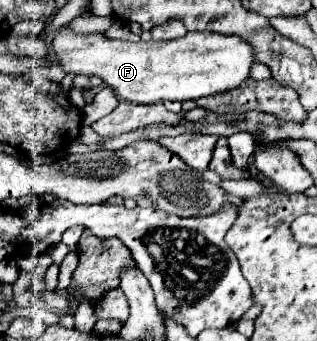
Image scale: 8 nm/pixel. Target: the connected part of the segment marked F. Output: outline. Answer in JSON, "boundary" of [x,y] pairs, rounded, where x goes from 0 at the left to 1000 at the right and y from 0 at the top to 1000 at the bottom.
{"boundary":[[[221,70],[196,76],[164,117],[158,164],[208,217],[265,217],[265,223],[309,223],[334,252],[347,252],[372,287],[423,305],[486,305],[517,293],[562,293],[562,299],[618,299],[637,282],[662,282],[681,270],[713,270],[751,258],[757,240],[789,229],[789,199],[808,182],[795,158],[795,135],[770,123],[770,111],[681,100],[681,94],[593,94],[555,117],[435,117],[435,123],[391,123],[353,117],[334,100],[246,100],[227,88]]]}

